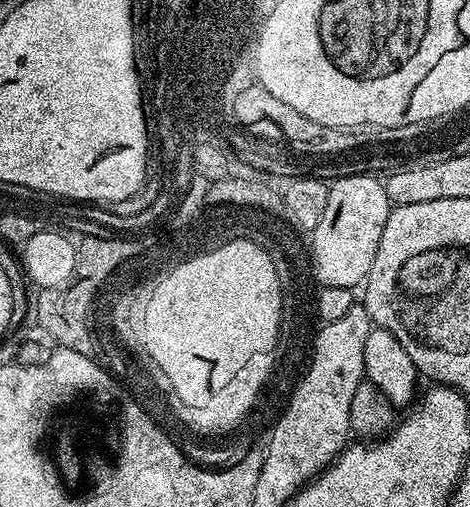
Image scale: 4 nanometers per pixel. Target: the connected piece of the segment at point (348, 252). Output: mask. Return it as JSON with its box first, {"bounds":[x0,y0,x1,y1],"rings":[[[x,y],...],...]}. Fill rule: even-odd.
{"bounds":[311,175,393,288],"rings":[[[358,175],[334,180],[329,186],[329,201],[325,205],[325,213],[321,221],[317,221],[311,234],[311,270],[315,273],[316,283],[325,287],[358,288],[366,280],[373,265],[373,257],[377,257],[377,245],[381,245],[381,233],[392,210],[393,204],[387,195],[387,188],[376,176]]]}

